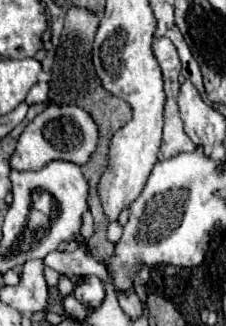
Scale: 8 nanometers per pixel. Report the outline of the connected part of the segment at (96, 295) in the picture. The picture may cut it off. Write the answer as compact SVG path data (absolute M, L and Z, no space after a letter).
M86 277L82 285L78 285L72 295L84 305L98 305L104 299L104 285L98 277Z

